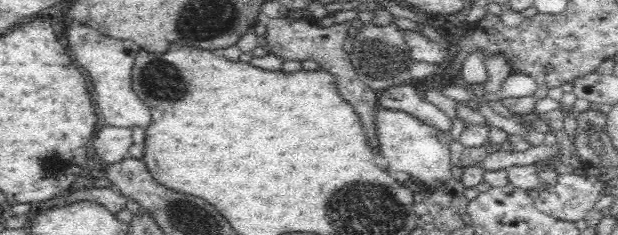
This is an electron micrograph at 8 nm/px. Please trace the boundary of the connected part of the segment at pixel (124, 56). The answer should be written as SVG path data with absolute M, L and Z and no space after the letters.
M76 19L67 29L67 41L77 65L87 77L91 77L92 101L99 111L101 123L130 128L137 126L145 130L151 123L151 112L131 87L133 61L141 49L133 41L107 37Z

